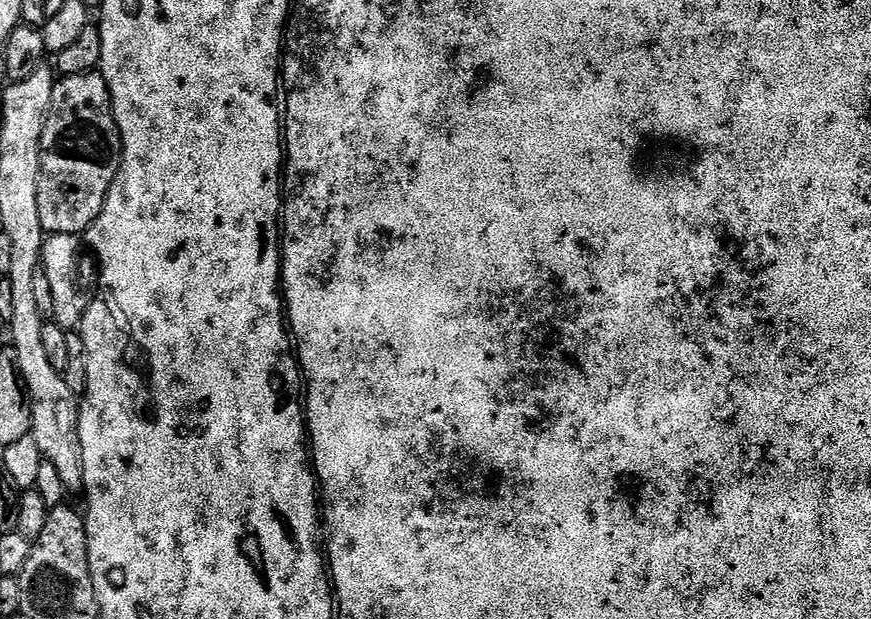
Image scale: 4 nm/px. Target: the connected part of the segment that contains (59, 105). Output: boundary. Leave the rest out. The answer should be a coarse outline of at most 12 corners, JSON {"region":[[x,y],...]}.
{"region":[[99,71],[60,76],[40,143],[45,233],[98,218],[124,147]]}

